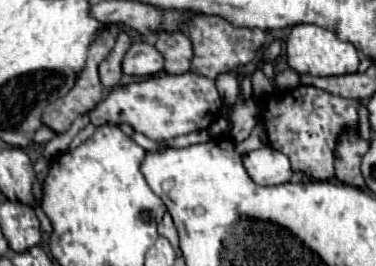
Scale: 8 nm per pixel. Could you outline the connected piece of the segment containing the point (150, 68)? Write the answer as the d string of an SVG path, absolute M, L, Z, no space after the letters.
M135 42L127 50L123 58L123 72L135 76L153 76L163 70L163 56L161 52L145 42Z

